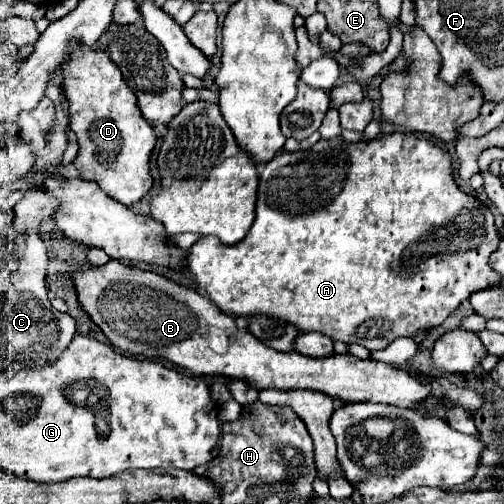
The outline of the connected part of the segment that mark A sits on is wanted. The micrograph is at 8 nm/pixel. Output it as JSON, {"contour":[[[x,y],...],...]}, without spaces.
{"contour":[[[394,133],[386,137],[372,139],[368,143],[346,143],[342,137],[320,139],[306,153],[280,153],[272,161],[258,167],[260,185],[258,185],[258,203],[256,219],[248,235],[236,245],[222,245],[216,237],[200,237],[186,257],[186,271],[194,275],[198,289],[204,289],[208,299],[230,317],[252,317],[264,315],[272,319],[286,321],[296,329],[310,333],[318,331],[346,345],[358,343],[370,351],[386,349],[398,337],[412,337],[414,331],[424,327],[438,327],[470,293],[500,285],[500,277],[490,269],[488,257],[496,251],[500,237],[494,227],[494,215],[488,207],[482,211],[482,203],[474,197],[462,193],[452,179],[452,161],[440,147],[432,145],[428,139]]]}

